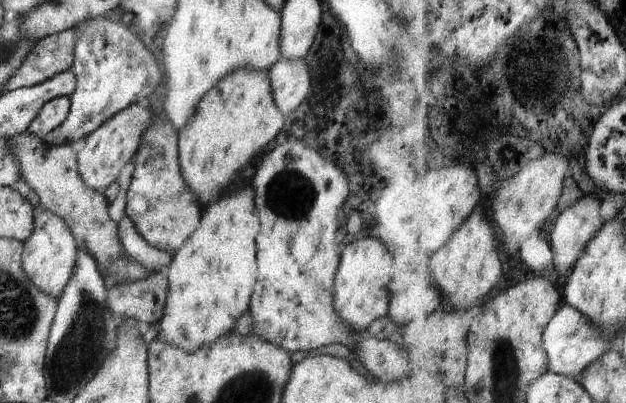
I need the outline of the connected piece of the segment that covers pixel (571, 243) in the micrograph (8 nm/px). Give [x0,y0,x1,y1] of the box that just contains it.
[550,195,606,278]

